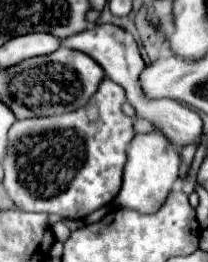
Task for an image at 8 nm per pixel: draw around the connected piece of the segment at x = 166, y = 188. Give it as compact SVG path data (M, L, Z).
M158 130L150 134L138 134L128 146L128 162L124 168L122 190L114 198L112 208L130 208L142 214L156 212L166 202L174 182L178 180L178 170L180 154L174 148L174 144L168 138L164 138L164 134L160 134Z

